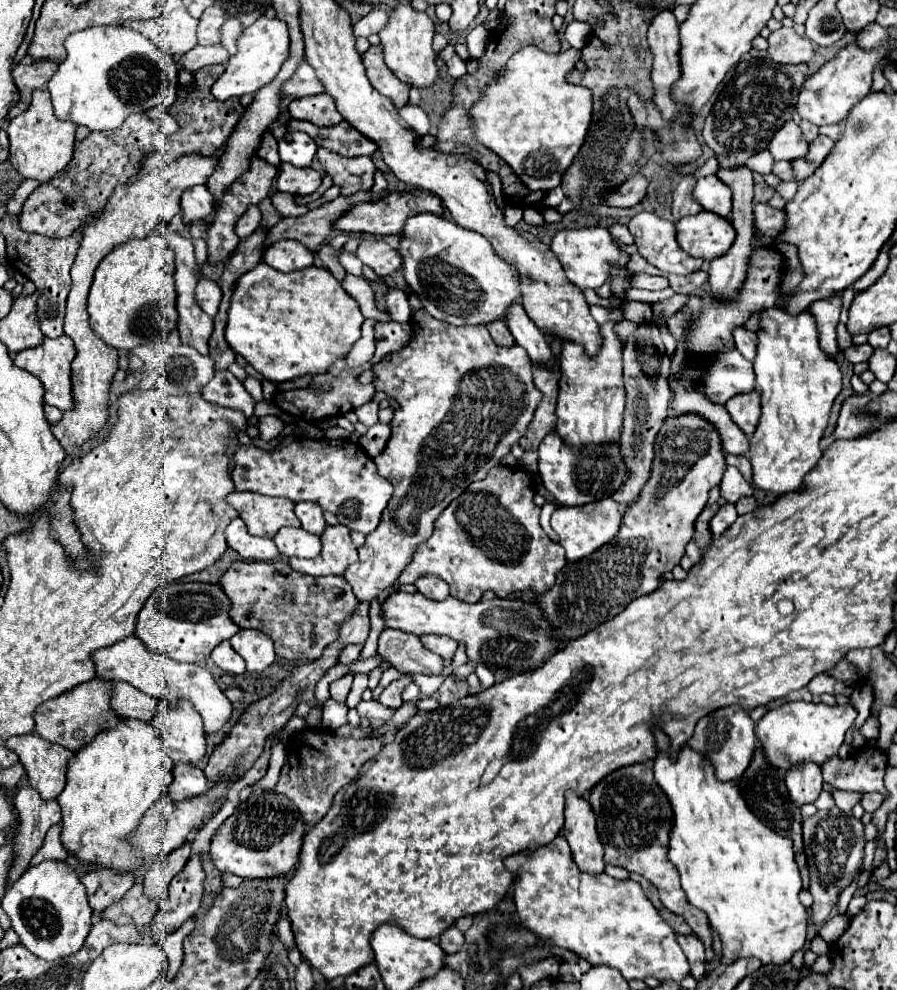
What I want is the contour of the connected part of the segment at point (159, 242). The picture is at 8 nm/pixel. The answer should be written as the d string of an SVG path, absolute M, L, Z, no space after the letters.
M152 233L144 239L132 239L124 245L118 245L112 253L108 253L96 273L94 283L88 295L88 313L90 325L94 333L110 347L118 351L132 351L140 345L152 345L158 339L164 339L164 331L170 331L170 323L176 329L176 291L174 291L174 251L168 247L162 233Z

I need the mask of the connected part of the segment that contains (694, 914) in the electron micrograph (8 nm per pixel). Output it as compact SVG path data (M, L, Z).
M634 763L608 773L588 793L588 801L598 817L598 835L606 851L606 863L644 875L660 891L660 901L664 903L664 907L668 907L676 915L682 915L690 923L692 931L700 935L706 947L712 945L704 911L688 905L686 895L680 887L680 877L676 875L676 867L672 867L666 857L668 831L672 829L672 809L662 789L654 783L652 763Z

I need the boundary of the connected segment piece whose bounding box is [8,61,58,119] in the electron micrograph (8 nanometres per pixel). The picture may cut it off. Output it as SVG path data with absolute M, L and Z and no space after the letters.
M34 61L30 65L16 65L12 69L12 77L14 77L14 83L20 91L20 101L8 111L8 119L14 119L16 115L20 115L28 105L30 105L30 99L32 99L32 91L34 89L44 89L48 79L52 79L52 75L56 73L56 63L52 61Z

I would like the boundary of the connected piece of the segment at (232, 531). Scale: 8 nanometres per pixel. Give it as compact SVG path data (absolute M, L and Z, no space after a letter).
M234 519L226 527L226 539L228 539L228 547L232 547L244 559L274 561L280 557L274 541L250 535L242 519Z

